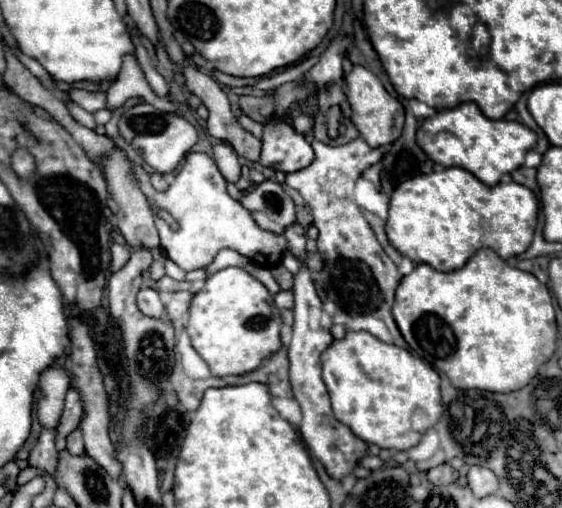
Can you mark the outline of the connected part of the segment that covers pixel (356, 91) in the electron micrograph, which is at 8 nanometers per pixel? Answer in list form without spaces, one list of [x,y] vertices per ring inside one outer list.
[[[353,66],[353,70],[345,76],[345,86],[347,86],[347,100],[351,104],[351,120],[361,132],[363,140],[371,148],[379,148],[385,144],[395,142],[401,136],[403,122],[405,122],[405,110],[403,106],[383,88],[381,80],[369,72],[363,66]]]

